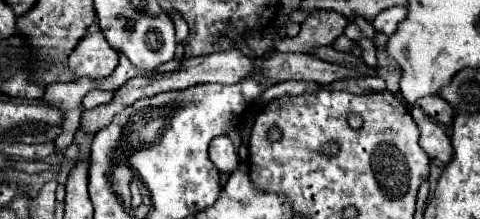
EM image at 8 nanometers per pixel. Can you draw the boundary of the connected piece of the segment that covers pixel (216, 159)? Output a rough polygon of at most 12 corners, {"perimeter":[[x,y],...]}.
{"perimeter":[[227,135],[209,143],[209,157],[221,173],[233,173],[239,157]]}

